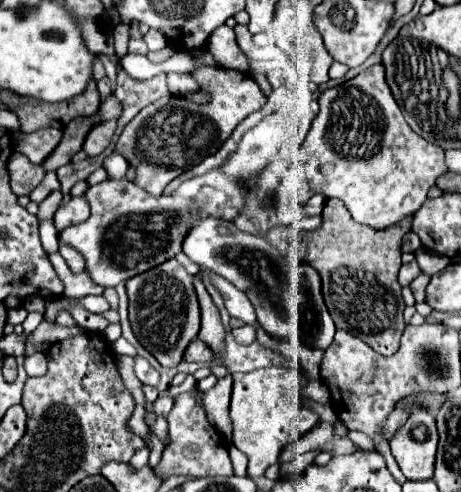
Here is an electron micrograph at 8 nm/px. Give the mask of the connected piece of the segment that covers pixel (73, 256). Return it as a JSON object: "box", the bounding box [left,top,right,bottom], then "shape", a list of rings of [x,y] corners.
{"box":[59,246,85,274],"shape":[[[59,246],[59,254],[67,260],[67,264],[69,264],[69,268],[71,268],[73,274],[83,272],[85,262],[83,262],[83,258],[81,258],[81,254],[79,254],[77,250],[73,250],[73,248],[69,248],[69,246]]]}

